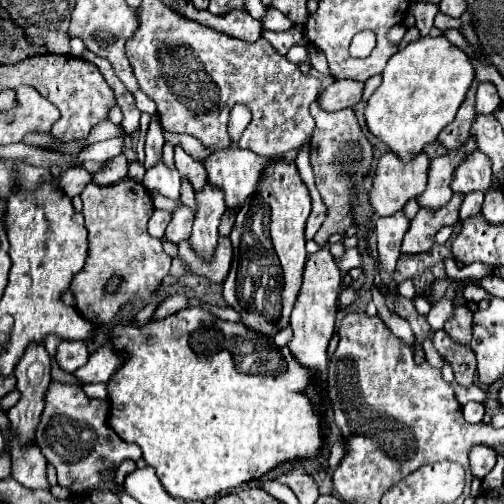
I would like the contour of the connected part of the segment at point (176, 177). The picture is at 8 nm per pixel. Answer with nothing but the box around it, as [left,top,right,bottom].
[142,162,180,200]

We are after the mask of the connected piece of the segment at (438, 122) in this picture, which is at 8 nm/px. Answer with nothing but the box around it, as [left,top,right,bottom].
[364,36,474,162]

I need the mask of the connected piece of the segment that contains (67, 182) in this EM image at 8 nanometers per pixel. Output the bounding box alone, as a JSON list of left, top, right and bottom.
[58,166,92,198]

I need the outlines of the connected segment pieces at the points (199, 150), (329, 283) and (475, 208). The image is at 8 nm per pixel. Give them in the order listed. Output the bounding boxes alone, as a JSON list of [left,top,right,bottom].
[[163,130,210,162],[288,242,342,374],[460,192,484,220]]

